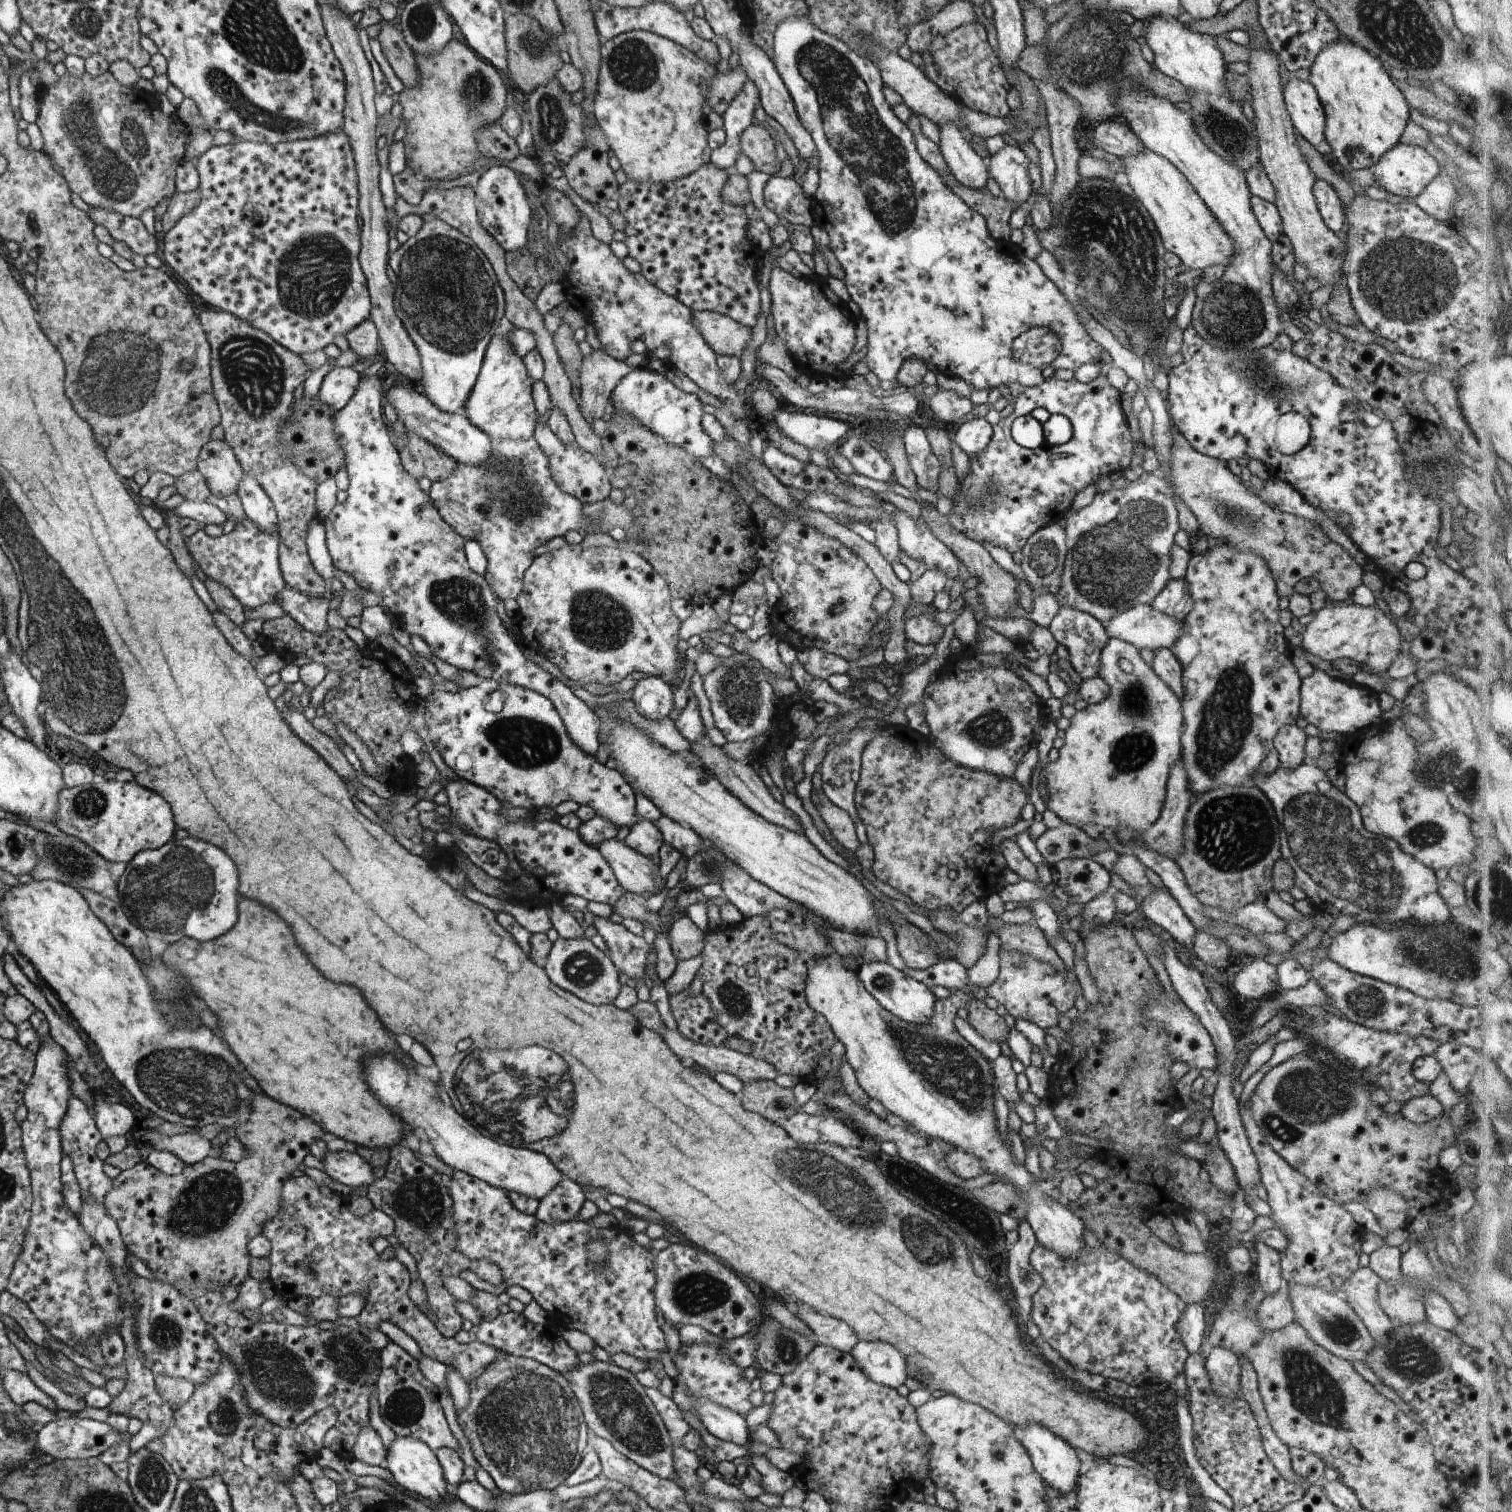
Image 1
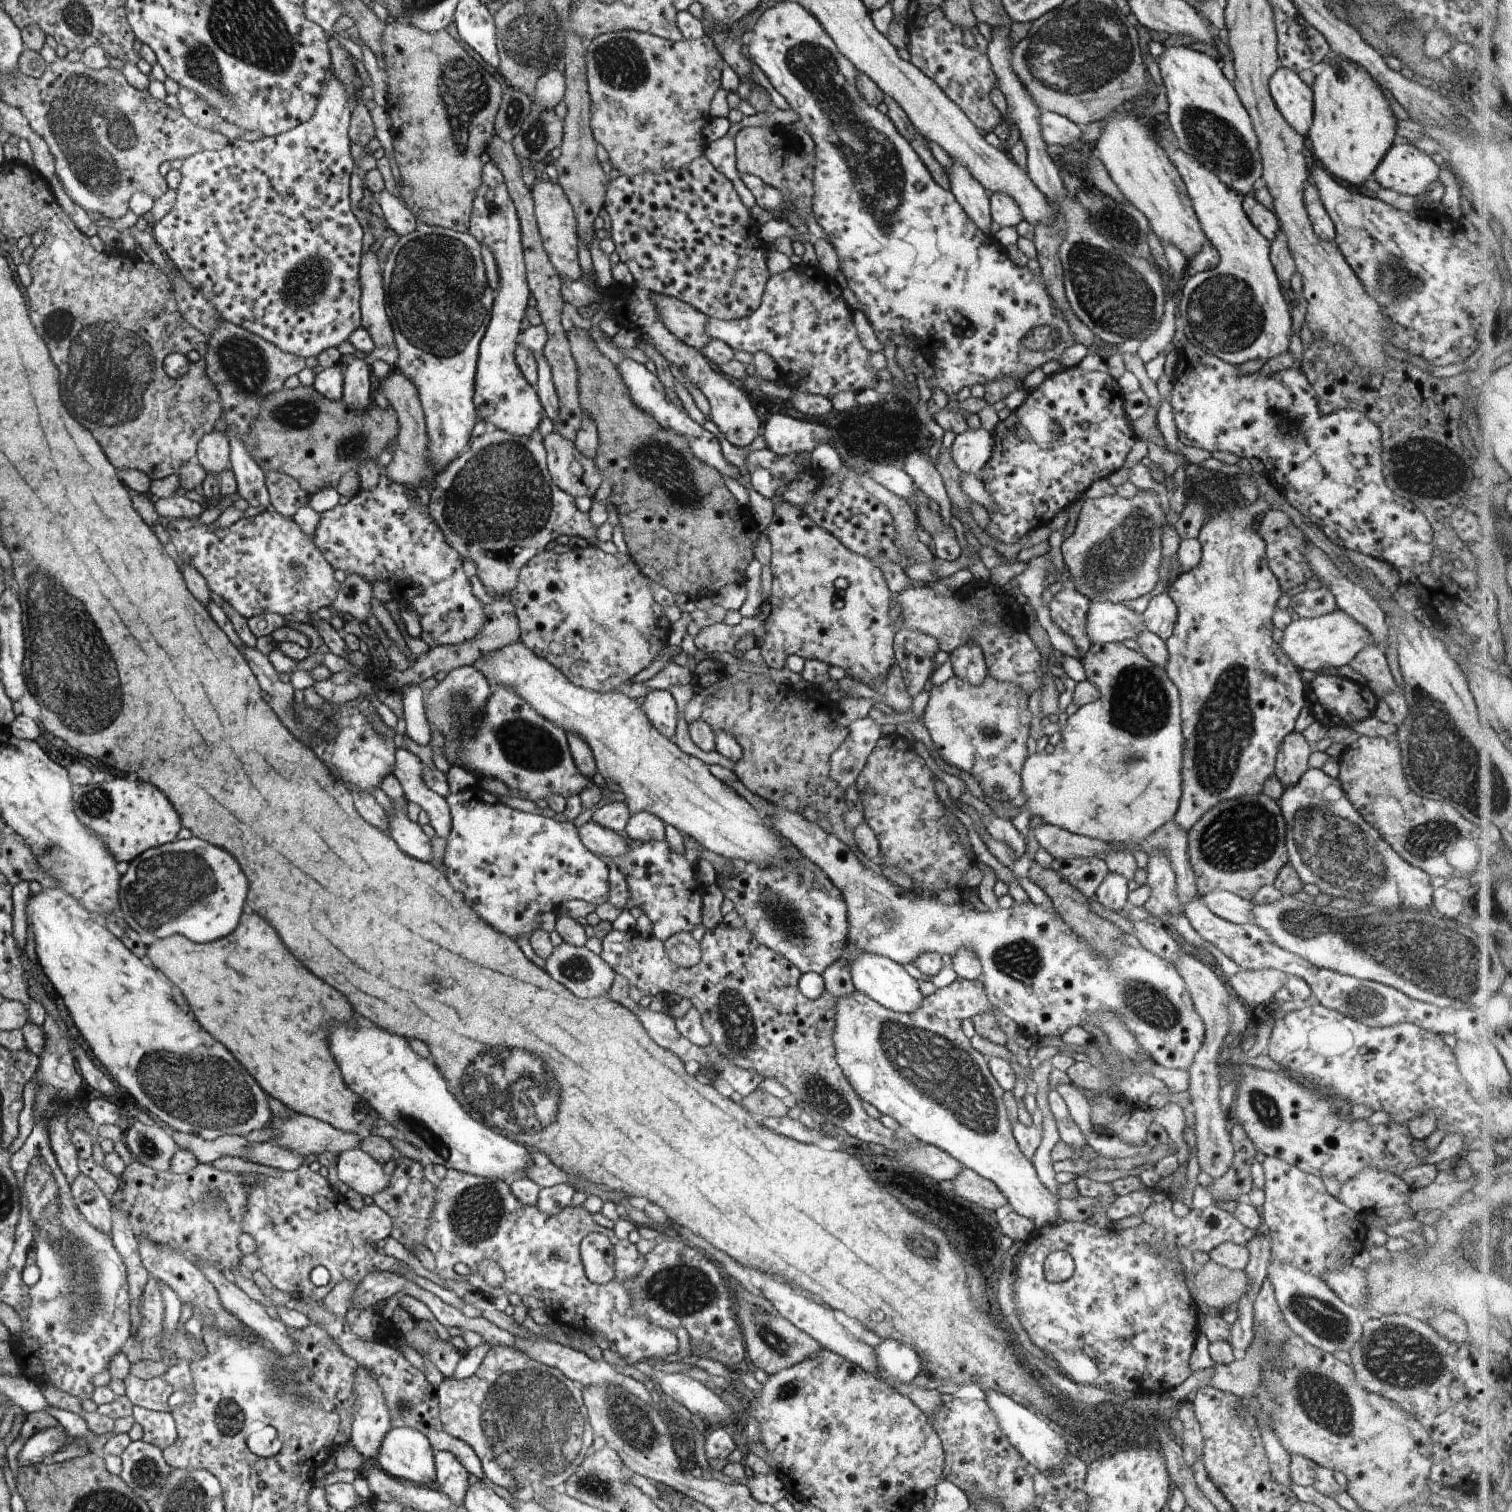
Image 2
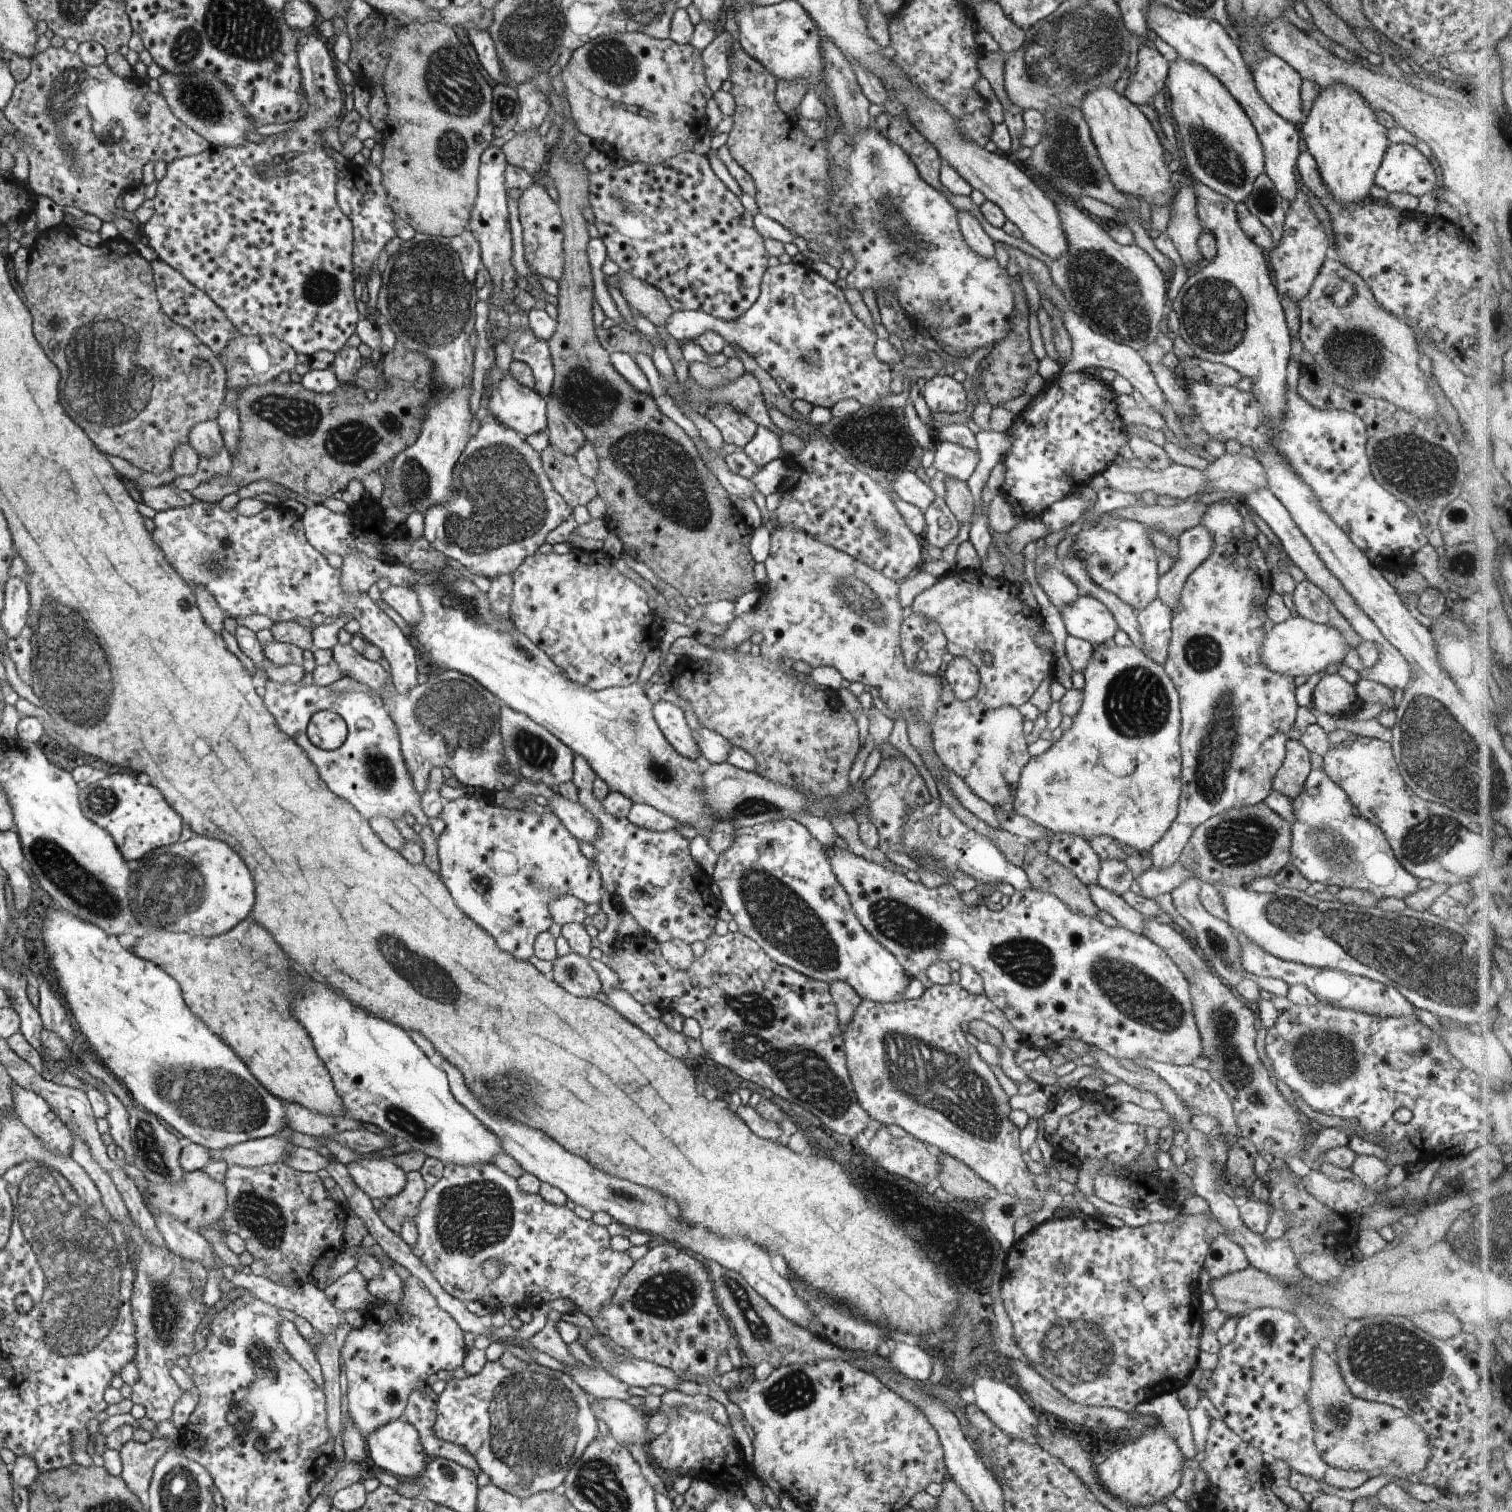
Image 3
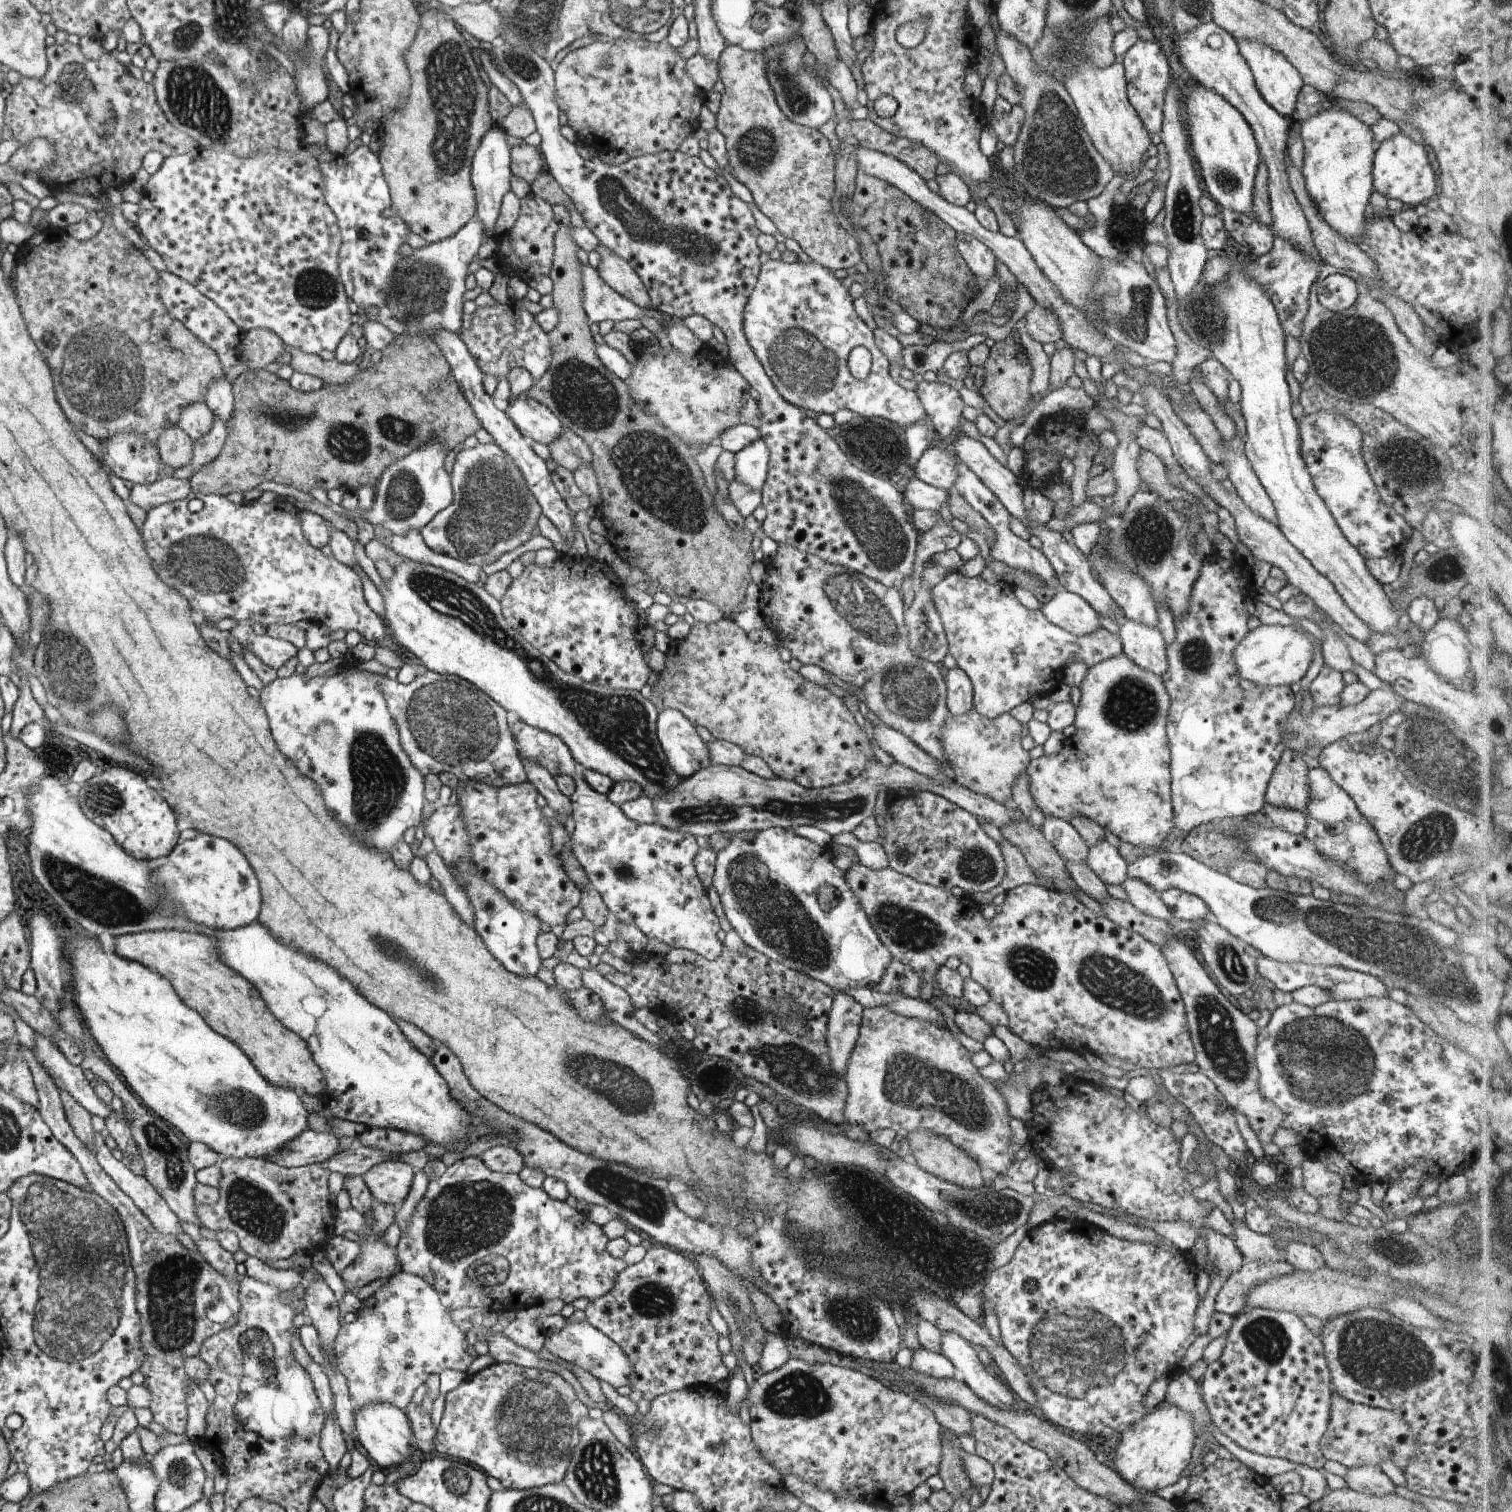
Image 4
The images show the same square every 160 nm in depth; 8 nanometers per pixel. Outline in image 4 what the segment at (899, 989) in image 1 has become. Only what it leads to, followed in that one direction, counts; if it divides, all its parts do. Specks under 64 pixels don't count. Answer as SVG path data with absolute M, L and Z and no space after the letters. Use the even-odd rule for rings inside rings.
M771 827L754 832L752 840L734 836L730 844L716 854L713 887L720 895L725 918L750 950L802 972L835 992L852 988L874 989L893 957L870 925L860 900L846 882L845 873L834 865L834 857L831 846L822 848L816 842L798 836L791 827ZM824 885L836 888L836 896L828 904L818 901L818 892Z

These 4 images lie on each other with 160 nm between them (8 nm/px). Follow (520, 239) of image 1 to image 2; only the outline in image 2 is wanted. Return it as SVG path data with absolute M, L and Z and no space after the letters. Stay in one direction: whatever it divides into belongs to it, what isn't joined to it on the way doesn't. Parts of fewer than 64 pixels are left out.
M492 160L486 163L482 173L482 190L474 201L469 217L469 230L478 241L483 242L495 256L500 277L500 290L491 294L489 306L492 309L490 326L482 338L481 357L478 359L476 394L473 398L479 420L494 425L496 429L511 435L530 436L536 432L544 408L538 402L539 394L534 392L530 382L522 374L517 360L514 360L516 336L520 334L520 322L524 318L530 290L524 274L524 259L520 244L520 215L516 203L506 196L505 177Z

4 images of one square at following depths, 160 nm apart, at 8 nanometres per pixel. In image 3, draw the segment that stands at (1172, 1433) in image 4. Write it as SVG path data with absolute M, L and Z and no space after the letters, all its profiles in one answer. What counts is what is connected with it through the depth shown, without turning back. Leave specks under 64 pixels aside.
M1162 1426L1143 1430L1142 1438L1138 1438L1096 1465L1097 1481L1113 1497L1138 1507L1147 1507L1169 1498L1180 1486L1183 1476L1184 1456L1174 1439Z

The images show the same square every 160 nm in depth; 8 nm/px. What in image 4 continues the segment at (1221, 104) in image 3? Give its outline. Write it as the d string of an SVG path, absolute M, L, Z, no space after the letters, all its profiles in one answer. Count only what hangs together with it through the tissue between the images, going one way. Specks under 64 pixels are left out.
M1199 83L1196 86L1183 85L1183 92L1186 93L1184 97L1185 124L1190 134L1190 146L1192 146L1192 153L1198 166L1204 191L1222 210L1234 210L1234 213L1248 216L1254 206L1254 186L1261 162L1260 148L1250 124L1234 106Z

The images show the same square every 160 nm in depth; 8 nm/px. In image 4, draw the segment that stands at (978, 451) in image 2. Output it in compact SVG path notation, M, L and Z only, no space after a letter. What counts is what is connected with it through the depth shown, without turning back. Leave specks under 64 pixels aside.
M927 448L912 474L930 486L952 491L959 472L956 472L956 460L954 456L950 456L950 452L940 448Z

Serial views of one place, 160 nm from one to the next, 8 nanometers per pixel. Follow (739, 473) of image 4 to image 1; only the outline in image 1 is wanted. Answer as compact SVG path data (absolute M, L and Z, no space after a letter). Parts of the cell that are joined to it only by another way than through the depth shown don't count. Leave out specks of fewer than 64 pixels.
M788 411L778 412L774 423L782 434L812 451L832 448L851 427L846 421L832 417Z

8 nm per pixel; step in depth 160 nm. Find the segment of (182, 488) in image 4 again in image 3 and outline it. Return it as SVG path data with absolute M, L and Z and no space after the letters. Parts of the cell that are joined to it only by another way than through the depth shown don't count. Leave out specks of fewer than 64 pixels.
M169 483L156 488L144 489L141 495L143 503L156 510L156 512L189 507L196 501L189 491L178 490Z

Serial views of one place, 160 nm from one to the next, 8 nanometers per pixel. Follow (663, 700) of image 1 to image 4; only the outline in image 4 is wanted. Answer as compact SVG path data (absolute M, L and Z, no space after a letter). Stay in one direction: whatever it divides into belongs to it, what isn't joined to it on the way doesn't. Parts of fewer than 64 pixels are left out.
M672 708L659 712L656 732L666 762L681 781L713 764L707 744L680 712Z

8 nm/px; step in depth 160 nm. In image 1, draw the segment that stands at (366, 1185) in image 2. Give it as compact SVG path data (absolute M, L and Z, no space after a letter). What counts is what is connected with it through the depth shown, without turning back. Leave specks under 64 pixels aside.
M327 1150L320 1161L331 1179L351 1188L370 1186L376 1181L371 1166L358 1153Z

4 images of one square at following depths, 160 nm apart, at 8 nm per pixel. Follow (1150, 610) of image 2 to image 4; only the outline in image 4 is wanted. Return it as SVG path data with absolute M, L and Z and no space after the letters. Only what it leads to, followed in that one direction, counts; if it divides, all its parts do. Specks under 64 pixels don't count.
M1127 620L1118 634L1123 653L1130 658L1130 662L1140 666L1140 670L1156 674L1158 678L1164 676L1168 670L1166 642L1157 626Z

